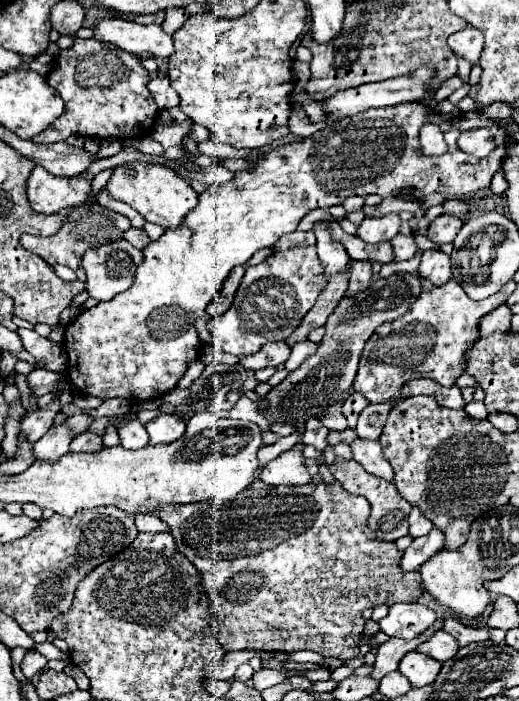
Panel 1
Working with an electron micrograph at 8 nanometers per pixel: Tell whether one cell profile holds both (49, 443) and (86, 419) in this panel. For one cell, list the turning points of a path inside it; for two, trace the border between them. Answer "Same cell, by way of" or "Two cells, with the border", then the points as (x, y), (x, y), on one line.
Two cells, with the border (67, 420), (69, 427), (71, 427), (71, 429), (77, 435)

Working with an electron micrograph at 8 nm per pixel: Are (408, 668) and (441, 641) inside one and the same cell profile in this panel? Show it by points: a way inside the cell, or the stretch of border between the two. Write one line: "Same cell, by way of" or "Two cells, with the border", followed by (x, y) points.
Two cells, with the border (416, 651), (421, 652), (426, 656), (430, 656), (430, 658), (438, 660), (438, 662), (443, 663)

